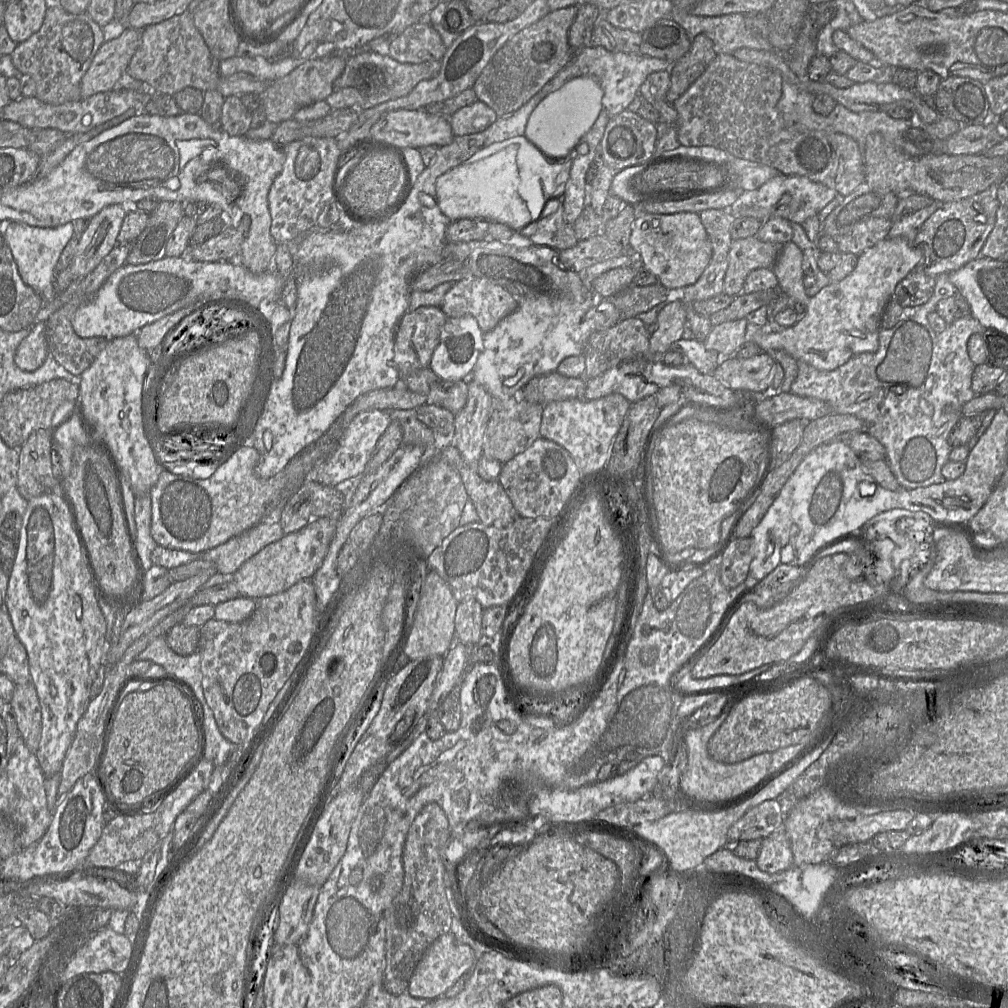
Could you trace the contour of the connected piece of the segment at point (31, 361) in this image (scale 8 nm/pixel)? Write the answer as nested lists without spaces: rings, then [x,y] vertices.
[[[39,322],[29,328],[30,333],[20,342],[14,355],[15,364],[25,372],[40,368],[49,353],[46,323]]]

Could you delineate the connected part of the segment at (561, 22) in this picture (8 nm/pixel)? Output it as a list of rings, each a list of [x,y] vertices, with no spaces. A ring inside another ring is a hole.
[[[577,6],[550,11],[534,24],[512,36],[491,57],[472,89],[477,99],[499,117],[509,115],[526,104],[548,81],[563,70],[574,56],[568,41],[569,28]]]

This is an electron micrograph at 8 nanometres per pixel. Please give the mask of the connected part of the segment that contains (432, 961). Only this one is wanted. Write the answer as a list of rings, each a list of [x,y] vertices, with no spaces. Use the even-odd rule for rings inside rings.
[[[452,933],[436,939],[426,950],[409,982],[408,992],[416,998],[435,1000],[455,984],[460,978],[467,978],[476,962],[472,948],[459,942]]]

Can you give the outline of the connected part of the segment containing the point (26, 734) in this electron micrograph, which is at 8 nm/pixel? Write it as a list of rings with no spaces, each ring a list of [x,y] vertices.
[[[33,681],[28,684],[16,684],[11,705],[21,737],[29,750],[36,753],[41,740],[42,708]]]

